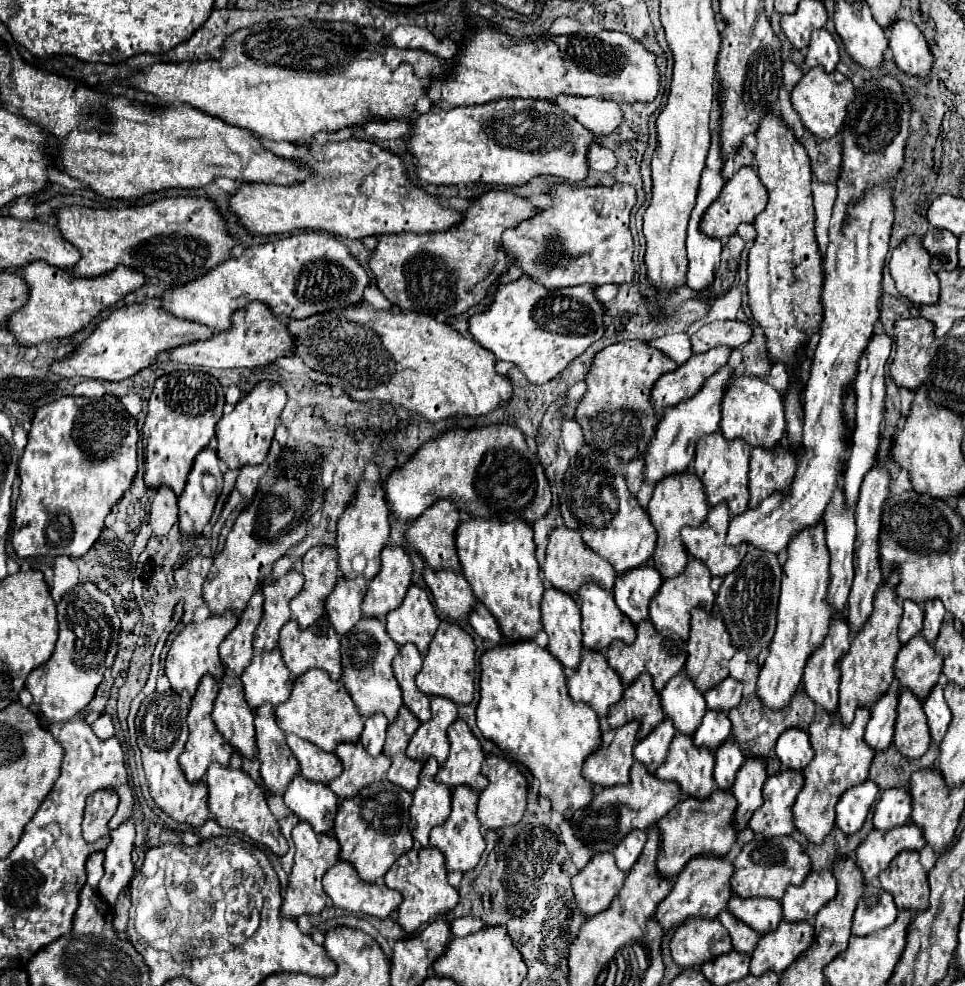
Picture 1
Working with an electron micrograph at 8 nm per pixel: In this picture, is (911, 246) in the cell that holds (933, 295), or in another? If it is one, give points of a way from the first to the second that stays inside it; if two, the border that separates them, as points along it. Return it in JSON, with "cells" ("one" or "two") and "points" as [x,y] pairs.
{"cells":"one","points":[[933,289],[908,273]]}

